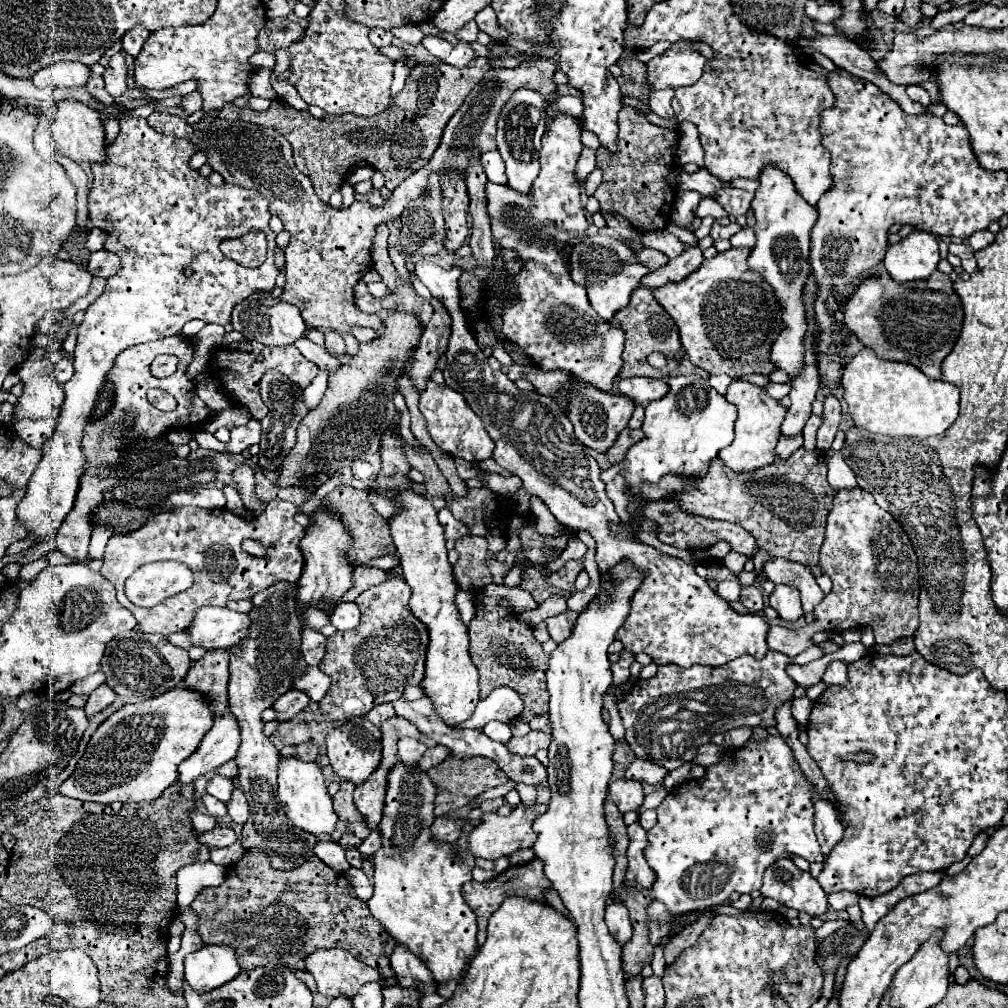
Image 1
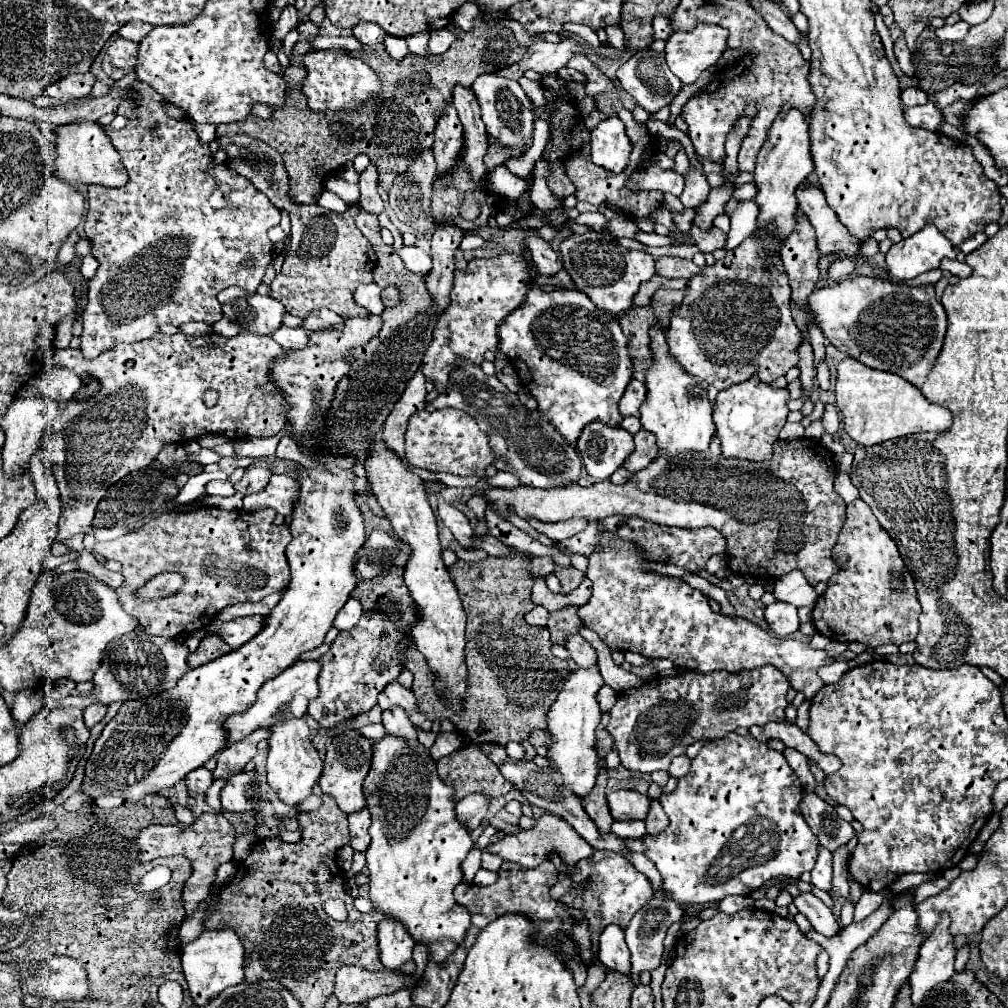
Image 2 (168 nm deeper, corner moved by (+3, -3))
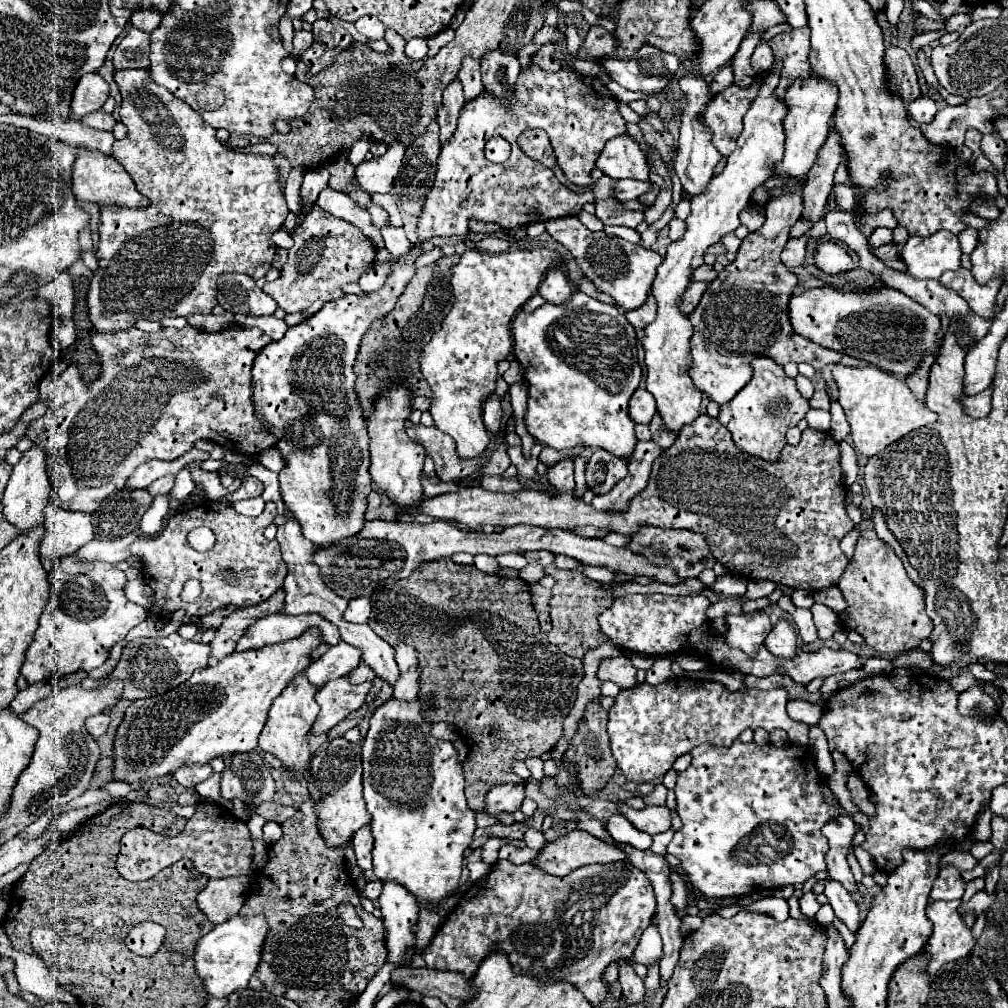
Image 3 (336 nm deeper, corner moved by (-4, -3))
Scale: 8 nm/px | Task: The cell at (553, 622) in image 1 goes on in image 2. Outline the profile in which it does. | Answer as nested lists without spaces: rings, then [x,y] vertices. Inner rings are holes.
[[[569,634],[565,638],[565,648],[569,650],[571,658],[577,662],[579,668],[589,668],[597,664],[597,654],[593,646],[587,640],[583,640],[579,634]]]

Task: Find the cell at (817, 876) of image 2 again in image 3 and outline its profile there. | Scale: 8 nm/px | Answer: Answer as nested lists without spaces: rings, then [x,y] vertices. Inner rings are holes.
[[[830,880],[830,882],[826,882],[824,894],[826,894],[830,906],[834,908],[834,916],[838,920],[842,920],[852,934],[856,934],[860,928],[860,914],[858,914],[858,906],[852,904],[852,898],[844,890],[844,886]]]

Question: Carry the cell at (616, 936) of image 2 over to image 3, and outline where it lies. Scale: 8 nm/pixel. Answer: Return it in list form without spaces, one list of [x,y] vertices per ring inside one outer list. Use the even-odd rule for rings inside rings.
[[[626,960],[618,962],[620,966],[620,986],[622,986],[622,1000],[632,1006],[632,1004],[640,1004],[640,1000],[644,1000],[644,980],[640,976],[636,976],[632,964],[626,964]]]

